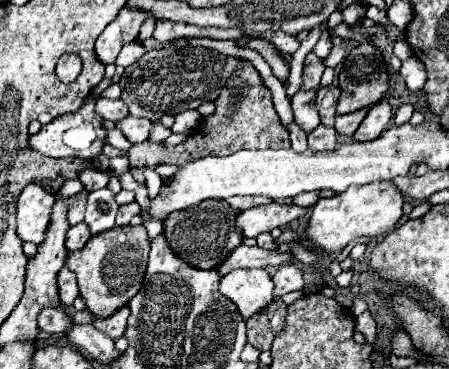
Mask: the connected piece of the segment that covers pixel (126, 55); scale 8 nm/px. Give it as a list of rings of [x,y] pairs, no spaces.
[[[130,42],[130,44],[126,44],[126,46],[122,48],[122,52],[118,54],[118,58],[116,58],[116,66],[122,66],[122,68],[132,66],[132,64],[134,64],[136,60],[140,60],[146,52],[148,52],[146,46],[136,44],[136,42]]]

